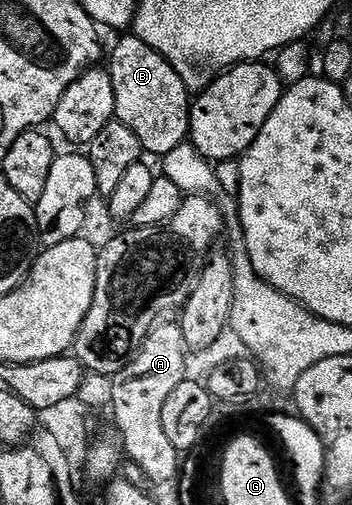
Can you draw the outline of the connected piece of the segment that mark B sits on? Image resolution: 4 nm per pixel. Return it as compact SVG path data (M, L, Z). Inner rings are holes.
M124 33L117 39L120 40L112 51L110 64L116 119L135 133L147 154L149 151L157 157L166 156L189 138L190 88L184 84L176 68L135 33Z

